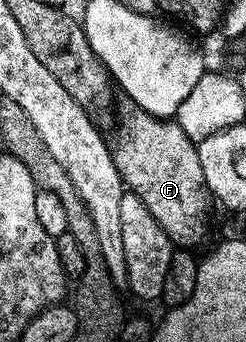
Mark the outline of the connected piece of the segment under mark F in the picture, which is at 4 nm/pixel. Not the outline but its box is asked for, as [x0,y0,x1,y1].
[111,101,210,248]

